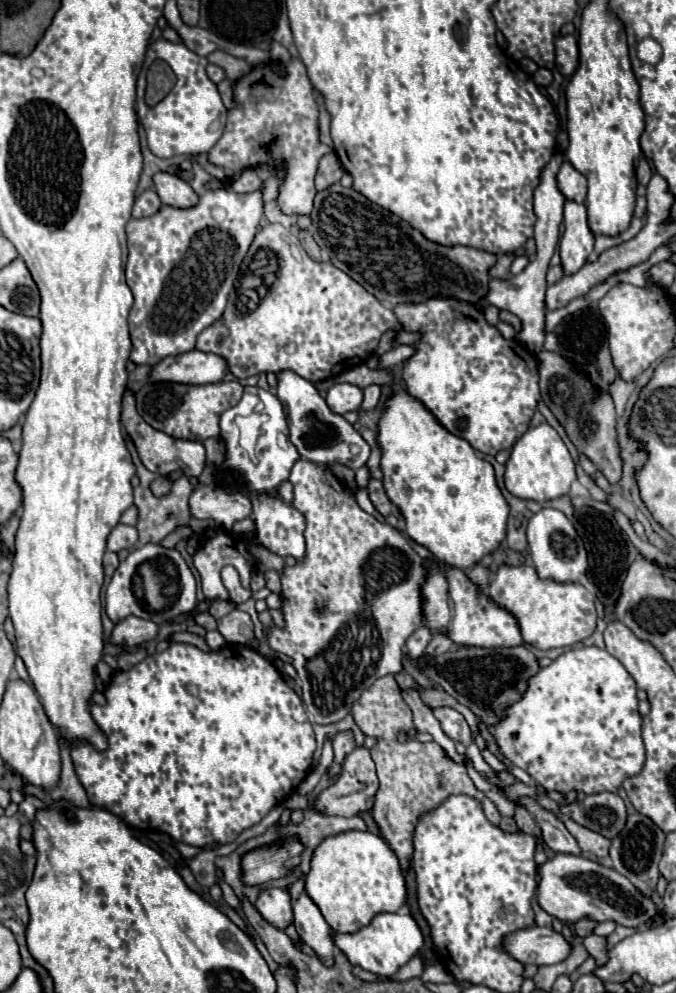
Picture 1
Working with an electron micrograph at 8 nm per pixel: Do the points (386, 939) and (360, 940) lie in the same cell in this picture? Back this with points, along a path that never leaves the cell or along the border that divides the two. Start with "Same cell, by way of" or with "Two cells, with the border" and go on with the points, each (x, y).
Same cell, by way of (374, 947)

